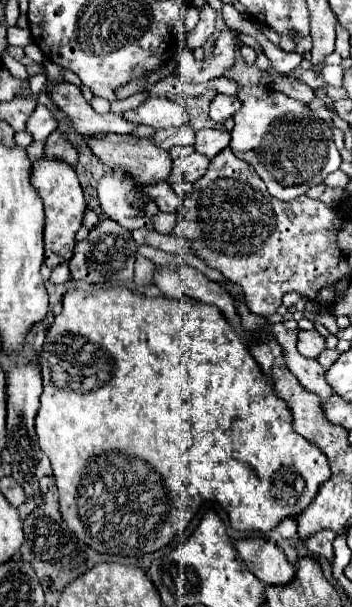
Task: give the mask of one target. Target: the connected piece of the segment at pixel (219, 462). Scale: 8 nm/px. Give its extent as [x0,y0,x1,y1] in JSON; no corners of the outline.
[36,287,332,557]

